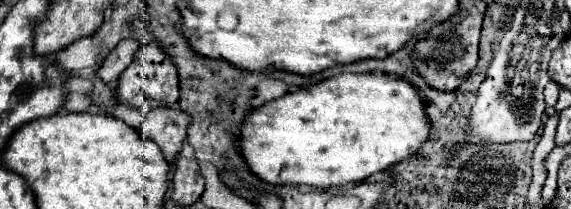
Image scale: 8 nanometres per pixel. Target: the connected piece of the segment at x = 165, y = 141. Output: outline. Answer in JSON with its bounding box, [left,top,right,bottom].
[142,105,190,163]

